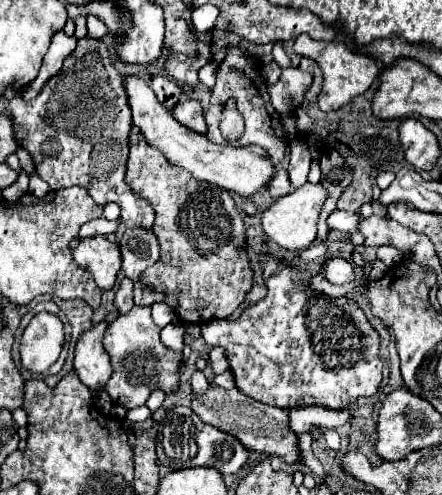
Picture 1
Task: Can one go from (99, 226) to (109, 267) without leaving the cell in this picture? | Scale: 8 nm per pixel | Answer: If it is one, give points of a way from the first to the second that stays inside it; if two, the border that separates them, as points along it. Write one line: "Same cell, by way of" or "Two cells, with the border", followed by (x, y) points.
Two cells, with the border (82, 238), (99, 235), (105, 236)

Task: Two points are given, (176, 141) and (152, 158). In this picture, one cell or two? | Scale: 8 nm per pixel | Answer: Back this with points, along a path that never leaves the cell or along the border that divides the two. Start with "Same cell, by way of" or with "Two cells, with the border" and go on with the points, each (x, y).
Two cells, with the border (134, 129), (141, 132), (146, 137), (146, 140), (152, 146), (159, 149), (173, 165), (186, 169), (195, 179), (211, 184)

